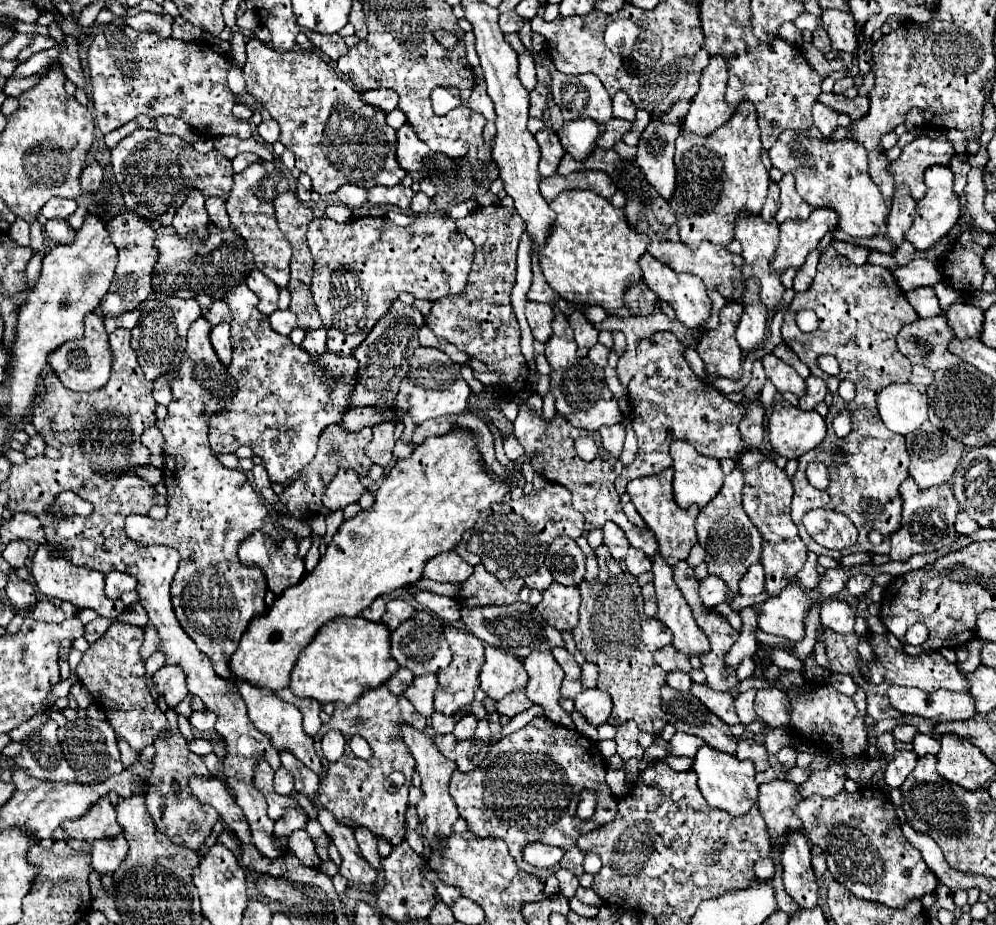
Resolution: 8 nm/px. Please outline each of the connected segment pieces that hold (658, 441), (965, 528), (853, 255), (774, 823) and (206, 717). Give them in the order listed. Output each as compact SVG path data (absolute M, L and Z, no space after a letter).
M659 331L637 345L639 371L629 381L629 403L633 409L633 431L639 451L631 465L615 479L619 495L631 479L655 475L669 469L669 445L675 439L685 439L701 455L715 459L735 459L743 449L739 439L739 423L745 415L743 403L733 403L711 383L699 379L683 359L683 343L671 331Z
M963 511L957 515L957 521L955 521L955 527L959 533L965 533L965 535L971 535L979 529L979 525L975 521L971 521Z
M833 241L831 245L835 247L835 251L839 255L847 257L851 263L855 263L855 265L867 263L867 249L865 247L859 247L859 245L853 245L853 243L843 243L843 241Z
M775 779L759 787L759 811L771 835L783 841L785 833L803 831L803 825L793 811L801 799L799 785L787 779Z
M211 711L193 713L193 715L189 717L189 723L191 723L191 727L195 727L197 731L203 731L203 733L207 733L207 731L213 731L213 727L215 727L215 721L217 721L217 715L215 715L215 713L211 713Z

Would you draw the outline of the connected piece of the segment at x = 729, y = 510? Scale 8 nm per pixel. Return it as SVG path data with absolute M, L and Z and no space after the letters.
M735 467L725 477L723 489L717 493L717 497L707 507L703 507L697 517L697 537L699 545L707 551L705 563L709 567L709 573L719 575L723 581L727 581L731 599L739 593L737 583L743 577L743 573L749 569L749 565L757 563L761 555L761 535L759 531L755 531L753 523L745 515L741 501L743 501L743 473L739 467Z

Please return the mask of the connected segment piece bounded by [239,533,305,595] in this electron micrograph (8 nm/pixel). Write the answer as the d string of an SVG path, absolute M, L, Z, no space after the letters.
M253 533L239 547L241 563L255 563L265 571L267 585L275 595L281 595L287 587L301 581L305 575L303 559L297 555L297 541L287 537L281 545L275 545L263 533Z

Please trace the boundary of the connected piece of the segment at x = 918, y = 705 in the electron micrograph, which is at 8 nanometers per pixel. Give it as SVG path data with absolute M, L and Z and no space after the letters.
M889 685L887 697L897 711L919 715L939 723L967 721L977 713L975 701L967 691L955 693L955 691L939 689L933 693L925 693L913 687Z

